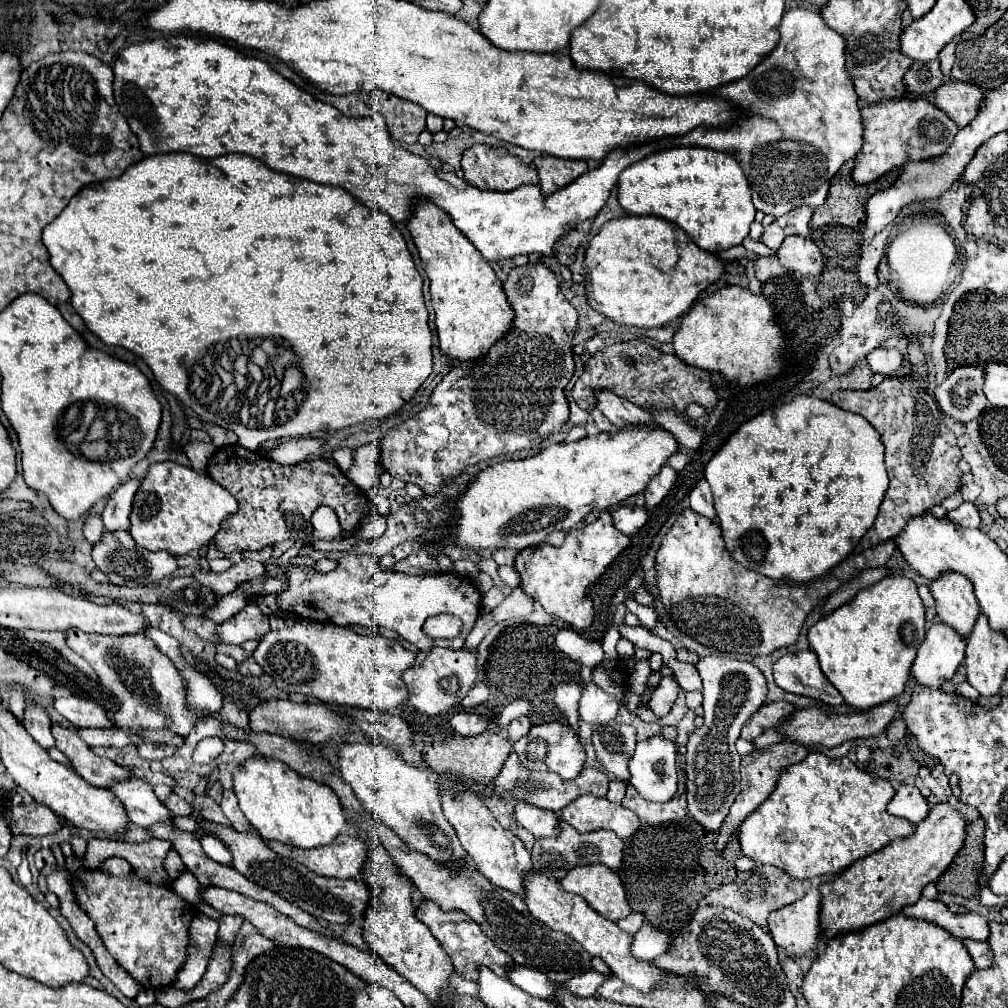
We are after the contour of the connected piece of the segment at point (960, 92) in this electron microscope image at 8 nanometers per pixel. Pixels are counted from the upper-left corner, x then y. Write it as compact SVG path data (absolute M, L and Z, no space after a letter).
M950 81L934 91L932 103L942 111L946 111L950 119L962 129L976 117L982 97L984 97L984 89L970 83Z

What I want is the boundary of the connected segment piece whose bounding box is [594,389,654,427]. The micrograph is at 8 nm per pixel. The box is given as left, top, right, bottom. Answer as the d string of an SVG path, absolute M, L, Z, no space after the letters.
M598 389L594 397L596 397L596 409L602 411L602 415L616 427L624 427L628 423L632 425L642 425L642 423L652 425L654 423L654 419L644 409L630 403L628 399L618 397L616 393L608 389Z

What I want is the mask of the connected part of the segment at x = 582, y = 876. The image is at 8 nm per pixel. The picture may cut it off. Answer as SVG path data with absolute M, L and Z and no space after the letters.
M602 863L574 867L560 883L566 891L584 897L596 913L614 923L628 917L632 911L618 873Z

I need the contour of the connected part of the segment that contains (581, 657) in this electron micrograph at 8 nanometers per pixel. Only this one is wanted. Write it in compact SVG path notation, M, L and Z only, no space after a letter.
M574 629L558 631L556 647L568 655L570 659L580 663L580 665L586 665L586 667L596 667L604 657L600 642L590 641Z

